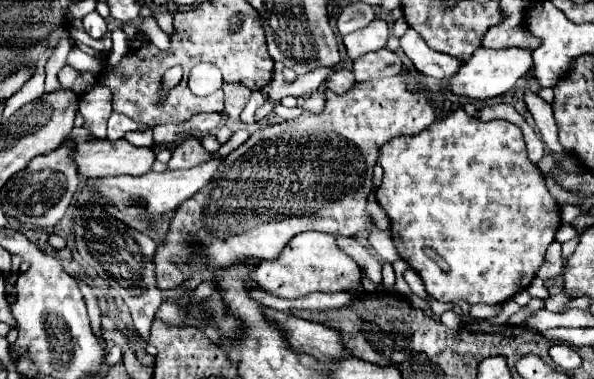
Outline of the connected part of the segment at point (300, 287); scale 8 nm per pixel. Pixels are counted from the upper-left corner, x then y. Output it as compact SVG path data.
M301 232L287 242L287 246L281 250L281 254L277 258L259 262L257 270L251 272L251 280L257 284L257 288L261 288L273 296L301 298L311 292L341 292L345 288L357 286L361 282L361 270L343 250L339 250L339 246L335 244L335 236L325 234L325 232Z

